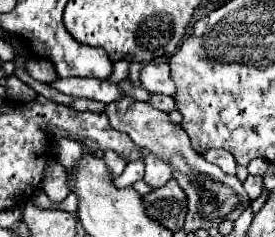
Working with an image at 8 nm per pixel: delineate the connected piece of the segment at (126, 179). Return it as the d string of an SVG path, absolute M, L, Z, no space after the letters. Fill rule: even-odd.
M139 159L139 161L131 161L129 165L127 165L127 169L115 179L115 187L119 187L119 189L123 189L123 187L129 187L129 185L133 185L133 183L137 183L137 181L141 181L143 179L143 173L145 173L145 165L143 165L143 159Z

